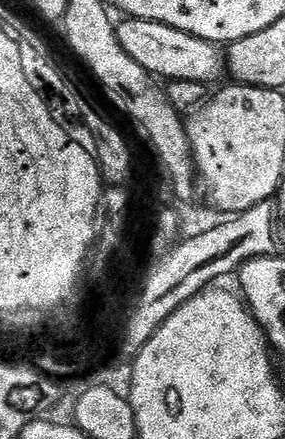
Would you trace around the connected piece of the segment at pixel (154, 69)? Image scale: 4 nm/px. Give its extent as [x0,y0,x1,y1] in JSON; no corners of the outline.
[116,17,226,84]

